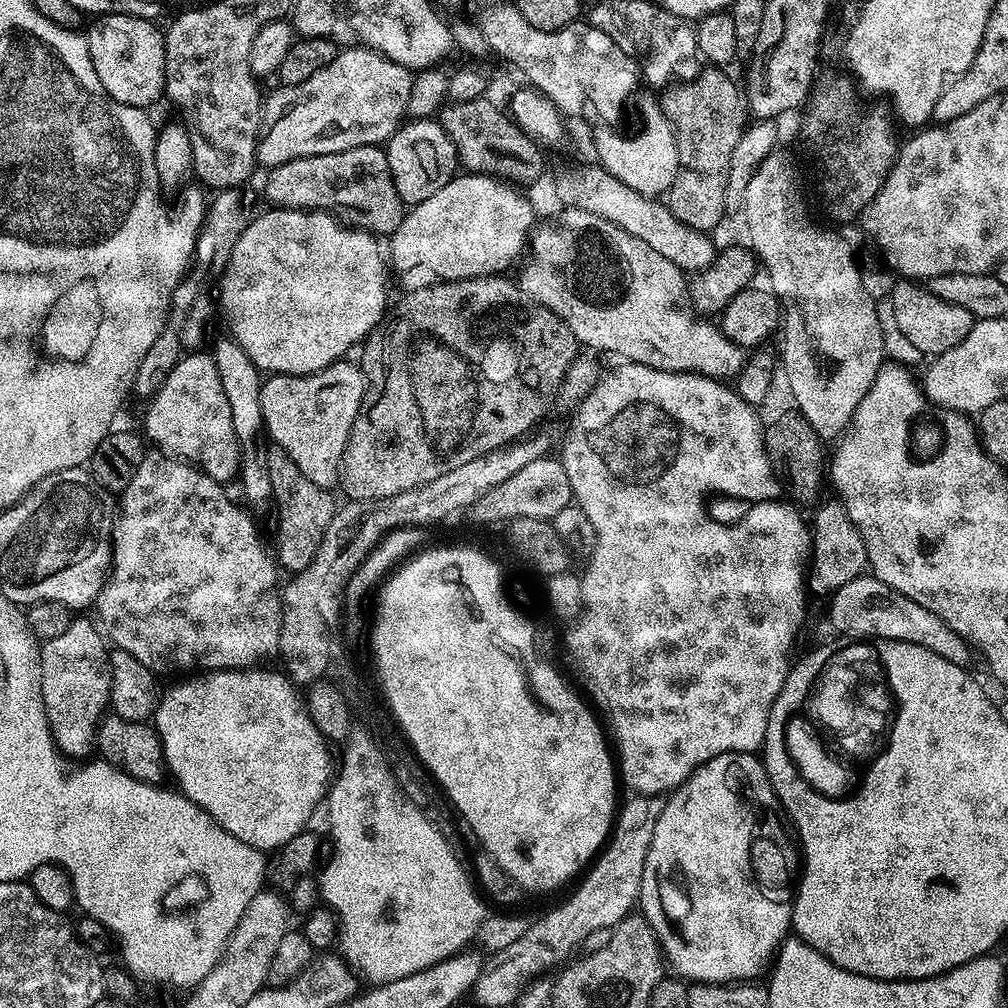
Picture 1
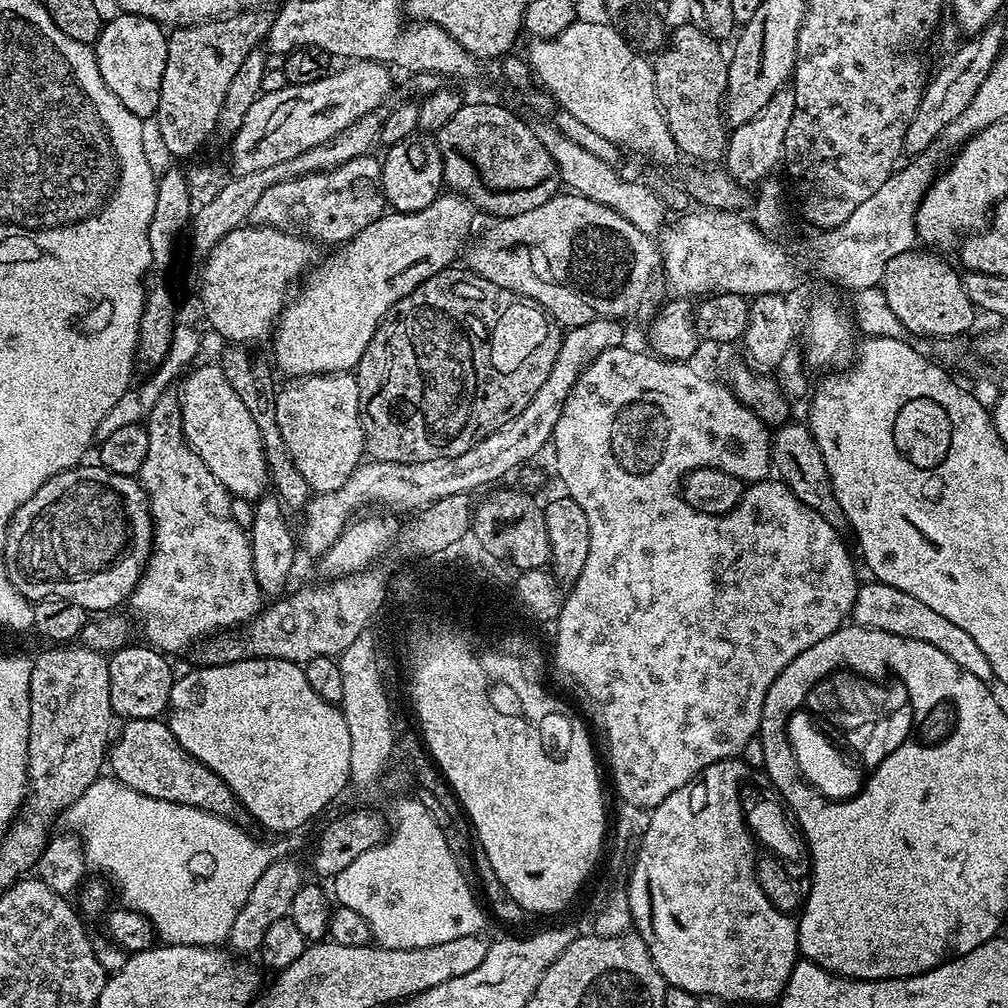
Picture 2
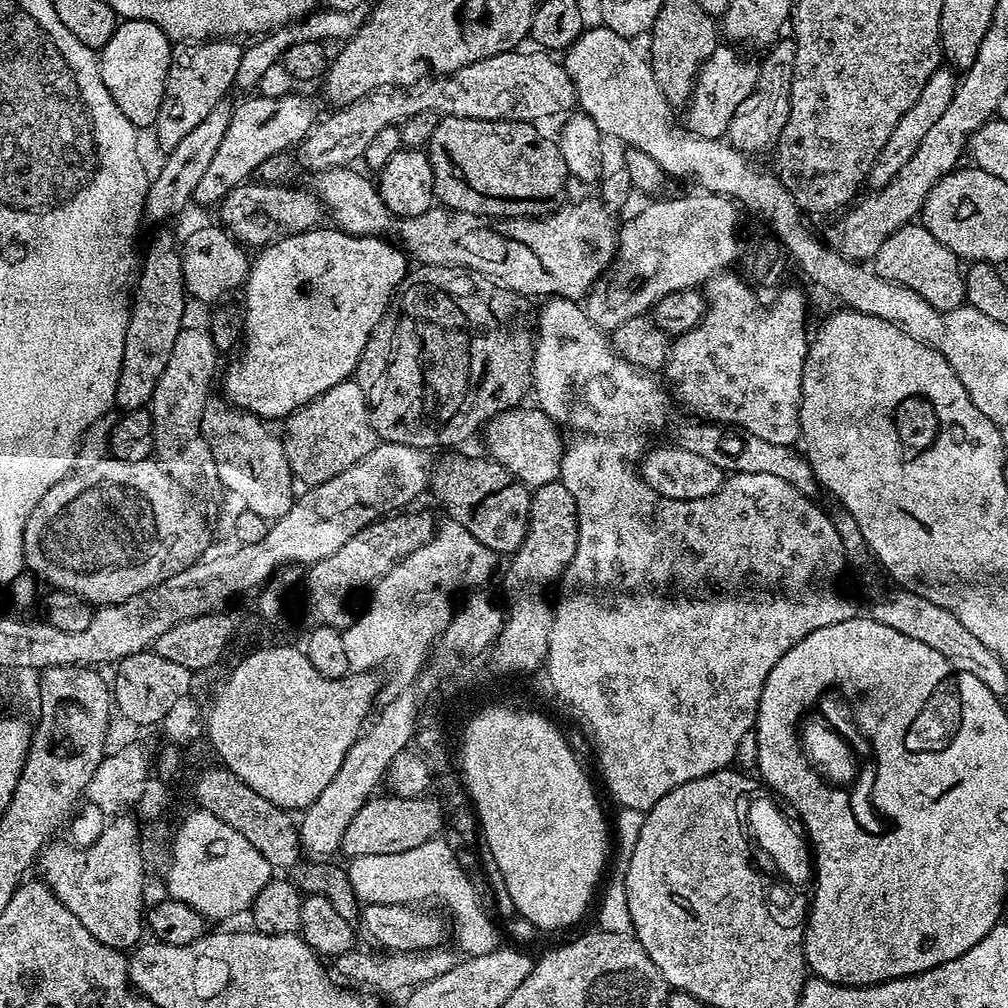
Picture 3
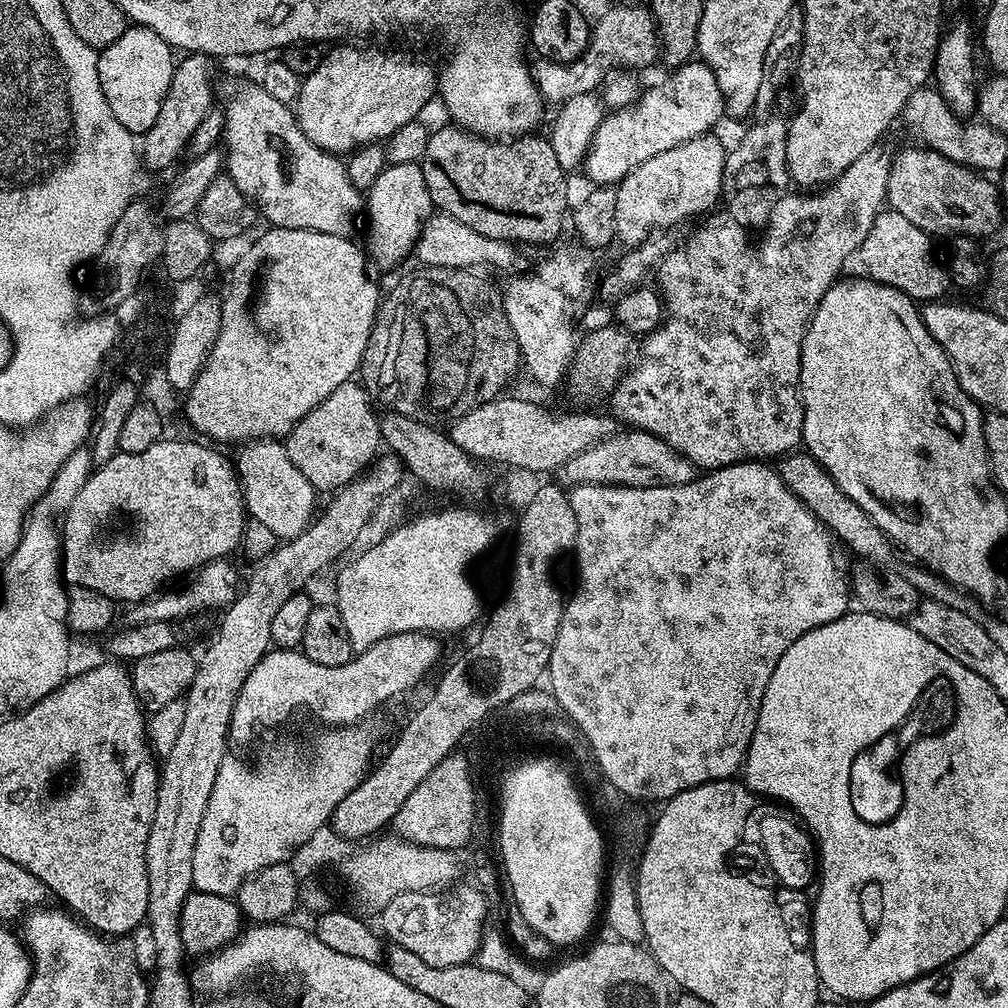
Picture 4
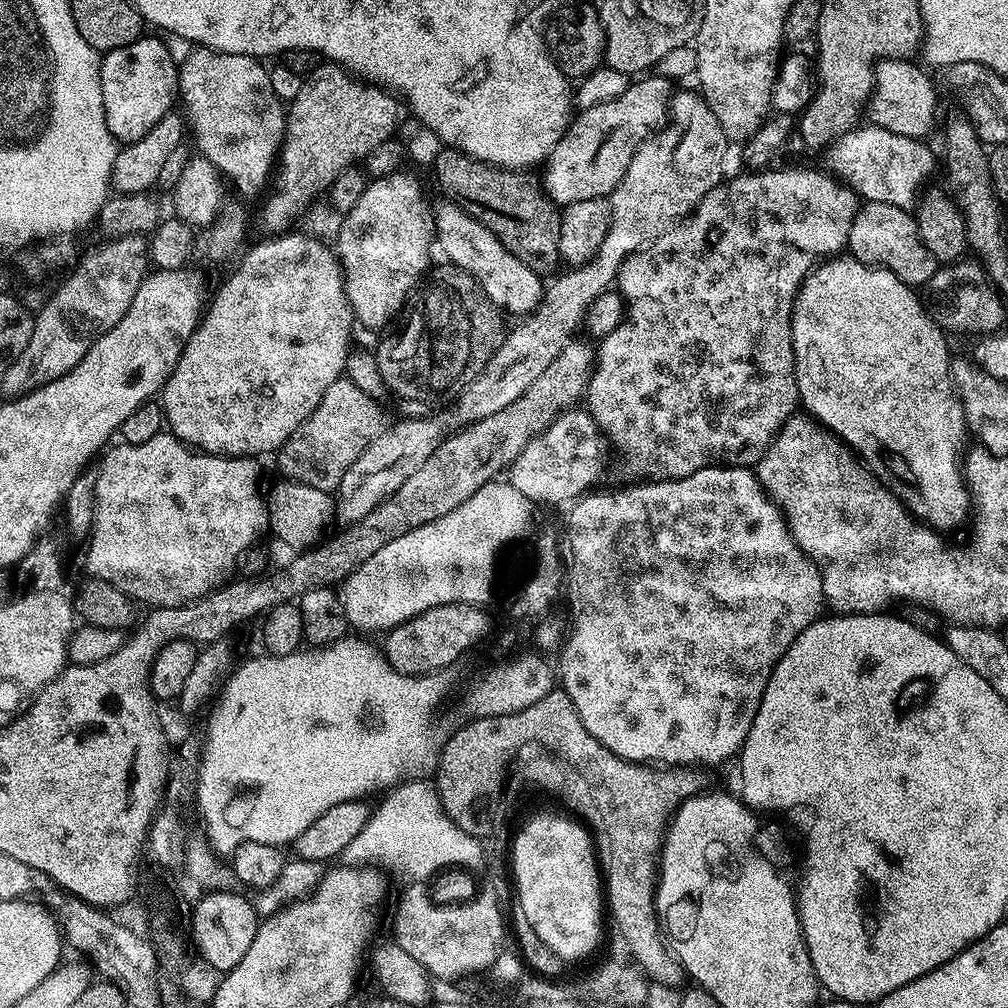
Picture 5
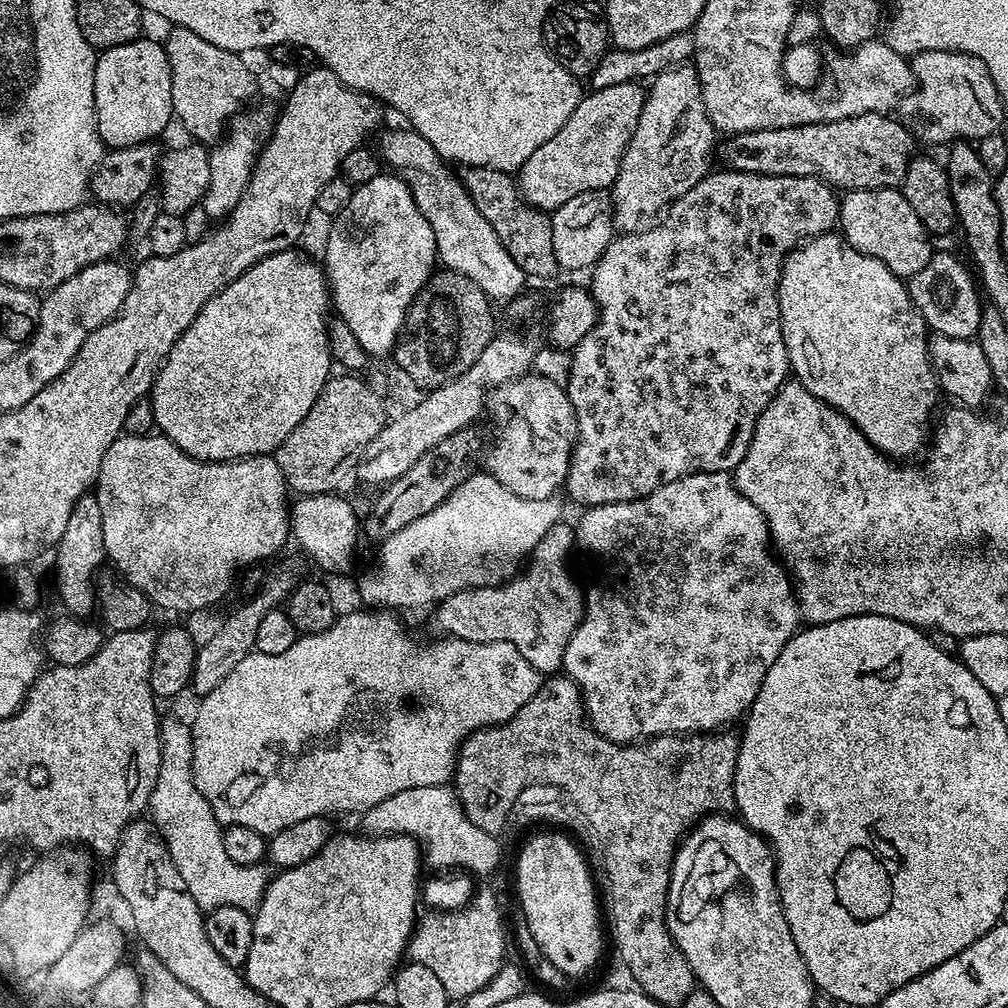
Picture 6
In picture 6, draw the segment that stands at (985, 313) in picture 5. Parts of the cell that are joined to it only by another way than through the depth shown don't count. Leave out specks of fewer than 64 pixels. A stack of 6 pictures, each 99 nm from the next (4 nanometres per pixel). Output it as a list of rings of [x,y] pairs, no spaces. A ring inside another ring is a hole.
[[[944,256],[940,260],[940,264],[950,275],[957,275],[956,280],[943,276],[936,269],[937,265],[930,263],[922,270],[918,270],[918,274],[907,277],[908,297],[912,300],[912,305],[915,306],[924,323],[928,325],[935,335],[962,338],[963,340],[973,339],[979,330],[979,320],[982,311],[981,293],[978,291],[974,280],[974,285],[972,285],[971,278],[966,273],[960,272],[960,264],[954,257]]]

